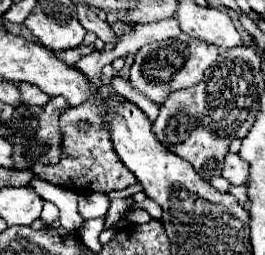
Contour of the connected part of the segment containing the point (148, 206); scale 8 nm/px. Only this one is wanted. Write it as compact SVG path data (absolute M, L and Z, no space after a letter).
M146 198L143 202L136 202L133 200L129 205L129 208L143 209L147 211L152 218L158 218L158 220L162 216L161 207L158 204L156 204L154 201L152 201L150 198Z

